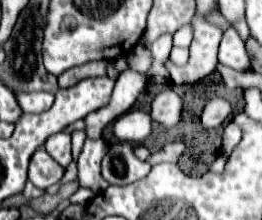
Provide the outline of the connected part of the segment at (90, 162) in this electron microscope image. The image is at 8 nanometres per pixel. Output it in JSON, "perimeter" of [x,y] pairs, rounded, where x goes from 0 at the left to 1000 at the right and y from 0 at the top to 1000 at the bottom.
{"perimeter":[[[332,627],[317,655],[317,682],[302,700],[294,755],[302,755],[302,827],[309,845],[347,855],[355,873],[393,873],[416,836],[385,809],[385,727],[408,691],[408,655],[378,627]]]}

